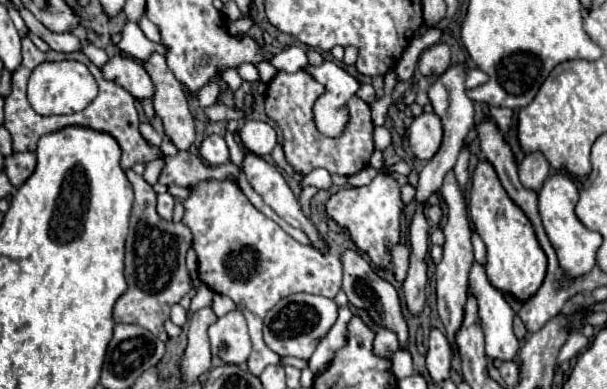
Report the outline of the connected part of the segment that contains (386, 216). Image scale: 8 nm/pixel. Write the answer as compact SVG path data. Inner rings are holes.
M379 170L369 186L337 190L327 200L325 210L327 210L329 218L335 220L335 224L351 236L355 246L363 254L369 256L369 260L373 262L375 268L381 268L381 270L391 268L391 252L389 250L401 238L401 212L403 212L403 200L399 194L399 184L391 174Z

